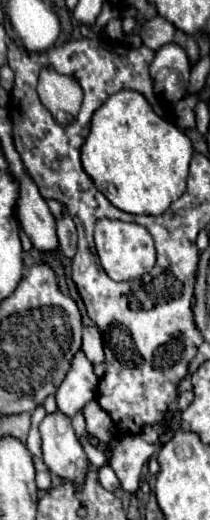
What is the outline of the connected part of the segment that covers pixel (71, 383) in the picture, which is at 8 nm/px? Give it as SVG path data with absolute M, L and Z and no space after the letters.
M84 352L76 354L72 370L66 374L60 390L56 392L58 410L68 418L74 418L92 398L96 398L96 386L98 376L94 374L94 366L88 362Z

